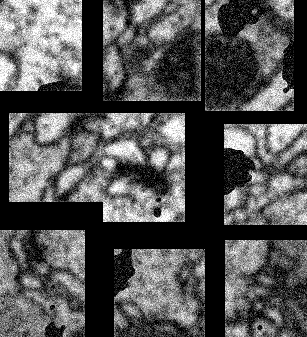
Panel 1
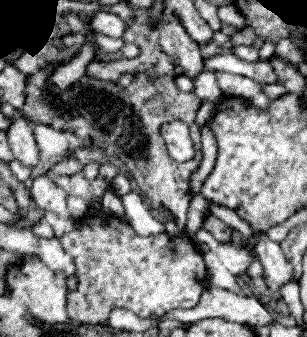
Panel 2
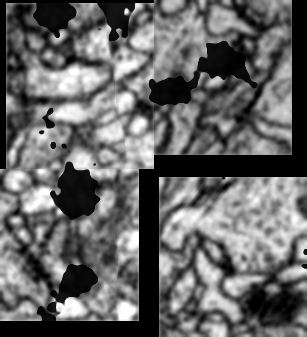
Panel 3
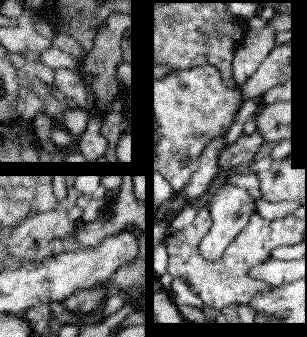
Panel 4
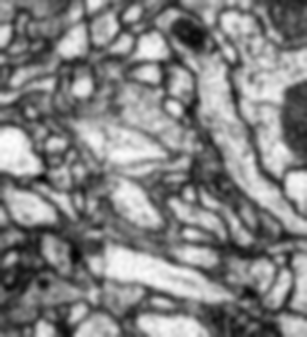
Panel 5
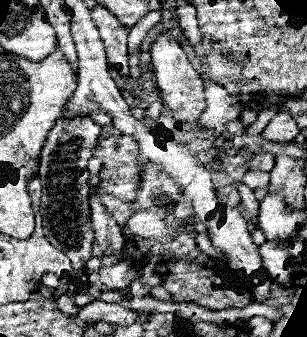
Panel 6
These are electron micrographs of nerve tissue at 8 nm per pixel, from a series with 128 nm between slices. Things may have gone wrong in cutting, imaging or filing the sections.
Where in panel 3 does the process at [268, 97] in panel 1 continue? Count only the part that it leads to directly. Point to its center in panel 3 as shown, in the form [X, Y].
[79, 162]

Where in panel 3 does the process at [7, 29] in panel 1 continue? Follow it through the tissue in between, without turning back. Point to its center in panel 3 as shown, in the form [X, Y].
[256, 219]

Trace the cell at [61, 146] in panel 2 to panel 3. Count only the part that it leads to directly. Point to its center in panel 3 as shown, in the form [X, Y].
[41, 198]

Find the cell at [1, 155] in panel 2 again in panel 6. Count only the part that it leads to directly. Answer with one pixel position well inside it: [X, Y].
[229, 195]

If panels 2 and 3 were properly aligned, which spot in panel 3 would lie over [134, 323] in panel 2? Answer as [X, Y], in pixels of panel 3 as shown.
[179, 6]

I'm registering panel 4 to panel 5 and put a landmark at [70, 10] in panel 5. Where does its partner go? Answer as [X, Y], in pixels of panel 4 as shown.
[66, 49]

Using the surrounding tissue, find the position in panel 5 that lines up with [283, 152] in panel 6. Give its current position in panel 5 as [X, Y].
[34, 204]

